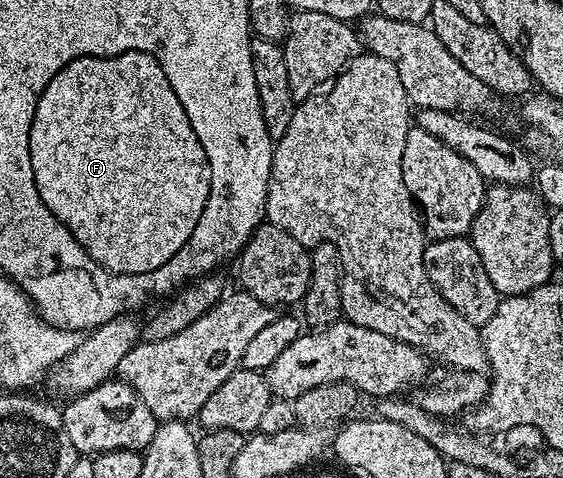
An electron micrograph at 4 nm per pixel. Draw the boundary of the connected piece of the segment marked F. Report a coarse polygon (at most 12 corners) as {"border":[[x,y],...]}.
{"border":[[137,50],[30,124],[42,204],[109,274],[188,245],[208,157]]}

